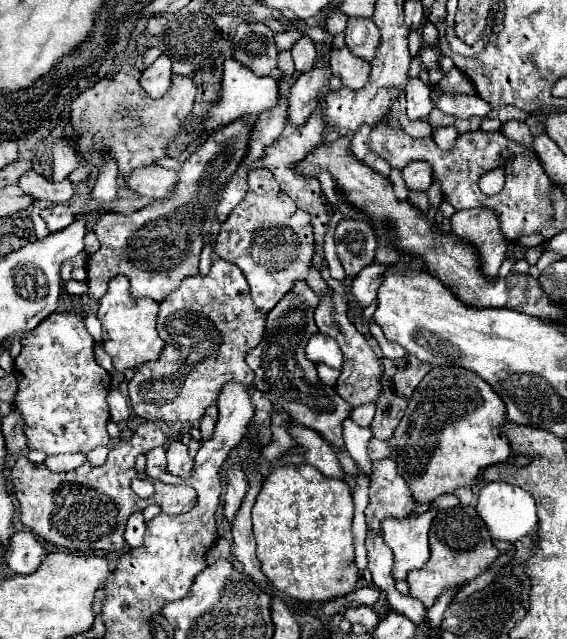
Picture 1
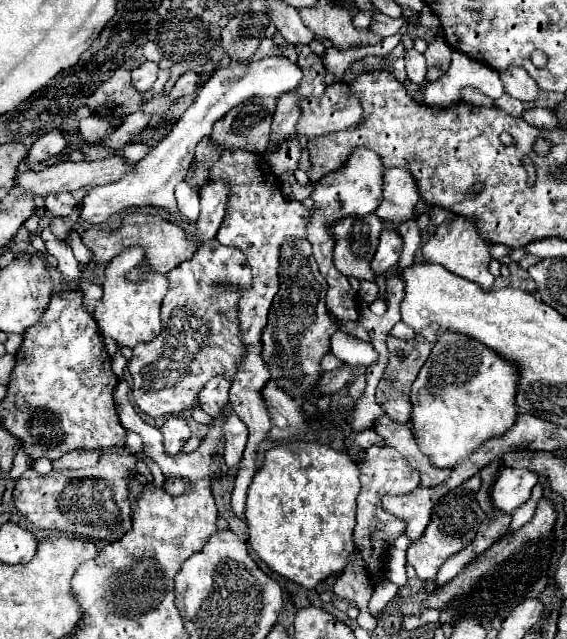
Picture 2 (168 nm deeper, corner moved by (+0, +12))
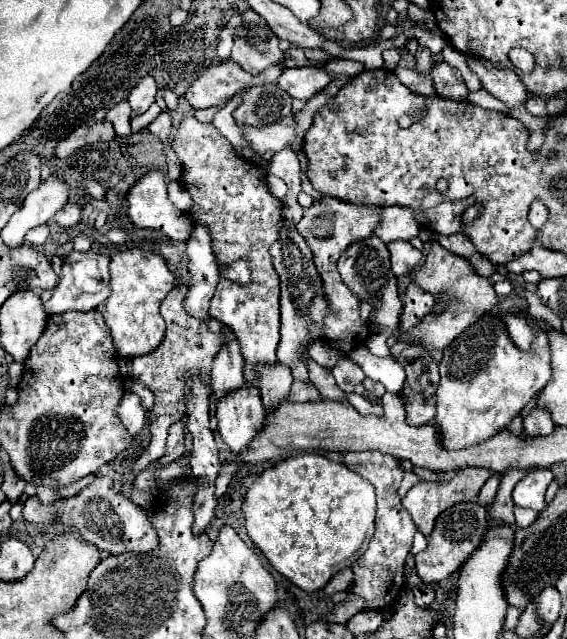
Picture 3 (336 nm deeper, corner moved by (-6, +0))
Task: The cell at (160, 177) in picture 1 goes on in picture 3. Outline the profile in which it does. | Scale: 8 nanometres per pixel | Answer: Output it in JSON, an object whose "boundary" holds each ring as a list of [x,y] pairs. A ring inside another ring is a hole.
{"boundary":[[[85,178],[83,180],[83,186],[85,186],[85,192],[94,199],[104,199],[105,198],[105,190],[103,190],[103,186],[95,180],[95,178]]]}

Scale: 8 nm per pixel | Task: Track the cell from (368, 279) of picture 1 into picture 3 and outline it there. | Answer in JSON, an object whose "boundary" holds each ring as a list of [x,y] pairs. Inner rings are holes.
{"boundary":[[[395,240],[395,242],[387,244],[387,248],[391,252],[391,270],[395,276],[413,272],[423,258],[423,254],[405,240]]]}

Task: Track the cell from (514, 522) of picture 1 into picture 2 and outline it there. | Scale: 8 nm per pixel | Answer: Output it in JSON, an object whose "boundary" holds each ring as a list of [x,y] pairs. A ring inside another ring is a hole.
{"boundary":[[[503,468],[491,488],[491,500],[497,510],[513,514],[515,508],[531,498],[531,490],[537,482],[537,472],[531,472],[527,468]]]}

